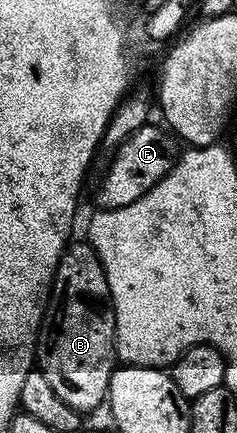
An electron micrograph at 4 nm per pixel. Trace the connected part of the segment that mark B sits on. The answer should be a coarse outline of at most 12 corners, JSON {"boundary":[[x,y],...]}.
{"boundary":[[89,241],[55,270],[36,364],[78,414],[107,399],[116,314]]}

